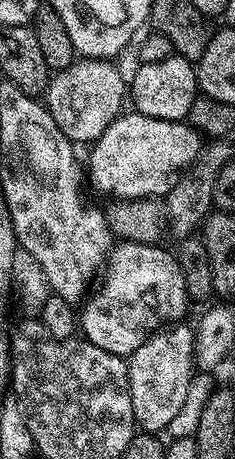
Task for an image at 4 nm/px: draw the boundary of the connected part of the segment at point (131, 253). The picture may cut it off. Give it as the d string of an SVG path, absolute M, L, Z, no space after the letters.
M121 242L111 252L103 279L104 284L83 304L85 307L84 311L82 307L79 312L78 327L83 338L110 354L131 357L144 343L145 336L136 335L140 331L140 291L136 288L136 283L148 283L148 296L144 303L152 307L158 318L168 319L164 321L183 320L180 318L190 306L186 281L182 277L182 269L175 254L171 250L163 251L155 242Z

